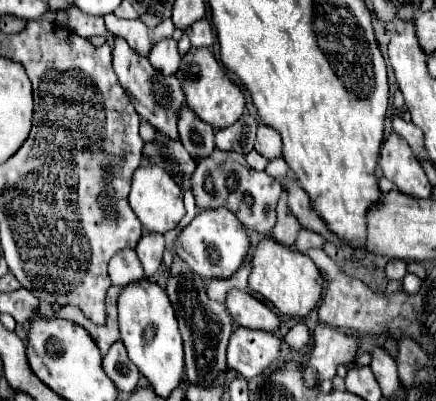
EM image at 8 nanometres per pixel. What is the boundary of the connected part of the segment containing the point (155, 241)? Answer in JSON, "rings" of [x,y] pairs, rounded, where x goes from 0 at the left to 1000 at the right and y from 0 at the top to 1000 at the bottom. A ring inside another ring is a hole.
{"rings":[[[344,581],[330,586],[312,616],[312,631],[321,641],[321,656],[330,666],[335,691],[349,691],[358,671],[372,656],[372,631],[376,631],[376,591],[367,581]]]}

